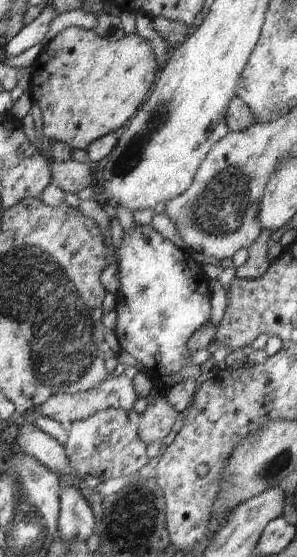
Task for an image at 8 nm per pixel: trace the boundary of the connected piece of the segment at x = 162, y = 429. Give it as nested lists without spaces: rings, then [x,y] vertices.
[[[164,396],[153,398],[146,410],[141,413],[139,439],[146,447],[157,441],[164,443],[164,440],[173,435],[178,415],[178,411],[169,405]]]

